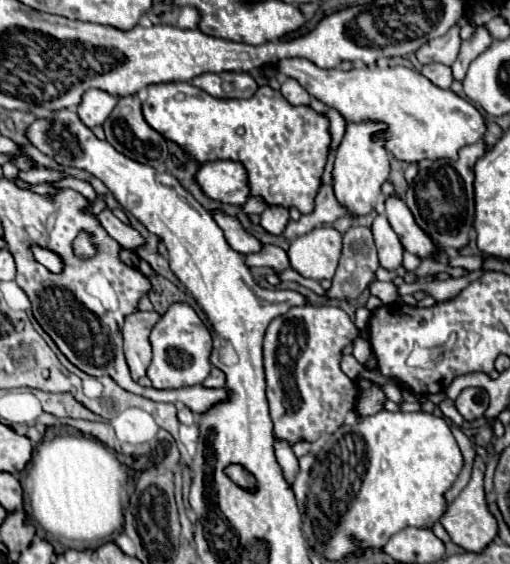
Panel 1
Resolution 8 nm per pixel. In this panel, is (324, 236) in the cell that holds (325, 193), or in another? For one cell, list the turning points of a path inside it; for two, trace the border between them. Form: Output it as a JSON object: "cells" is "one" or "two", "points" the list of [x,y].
{"cells":"two","points":[[288,242],[290,240],[293,240],[294,238],[297,238],[298,236],[303,236],[307,233],[310,233],[313,229],[331,225]]}

